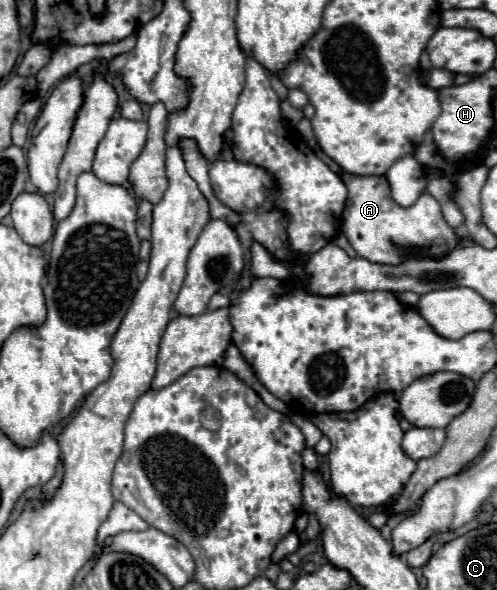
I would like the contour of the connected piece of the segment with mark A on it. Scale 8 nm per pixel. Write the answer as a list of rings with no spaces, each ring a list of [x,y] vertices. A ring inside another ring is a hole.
[[[342,174],[348,188],[348,200],[342,214],[342,234],[348,238],[360,258],[376,264],[402,264],[404,248],[422,248],[430,258],[442,258],[458,246],[458,234],[442,216],[436,198],[422,194],[410,208],[400,208],[390,198],[390,186],[384,176],[356,176]]]

